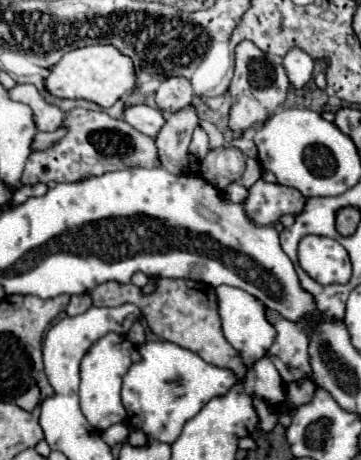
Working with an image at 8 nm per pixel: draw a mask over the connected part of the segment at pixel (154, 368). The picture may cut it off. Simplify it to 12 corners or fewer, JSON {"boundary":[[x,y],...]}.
{"boundary":[[146,342],[122,382],[126,422],[166,444],[230,370]]}

